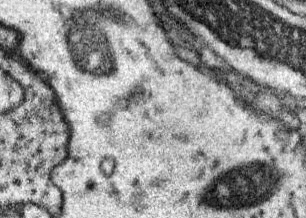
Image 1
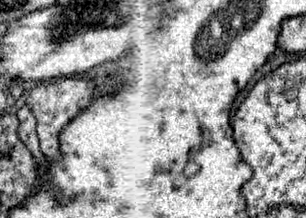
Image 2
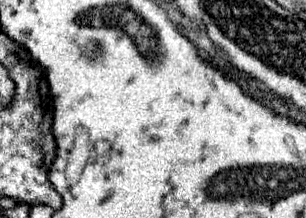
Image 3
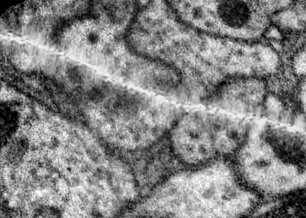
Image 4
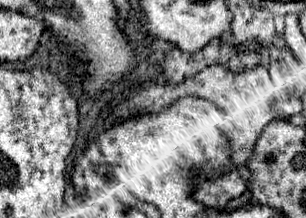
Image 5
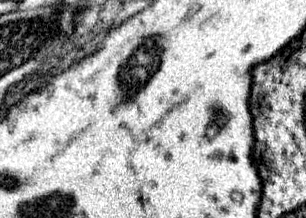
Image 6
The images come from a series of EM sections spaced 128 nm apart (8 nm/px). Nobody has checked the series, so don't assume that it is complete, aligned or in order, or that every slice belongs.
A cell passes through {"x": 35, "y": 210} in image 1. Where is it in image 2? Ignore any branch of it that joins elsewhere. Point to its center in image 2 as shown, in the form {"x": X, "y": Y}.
{"x": 288, "y": 217}

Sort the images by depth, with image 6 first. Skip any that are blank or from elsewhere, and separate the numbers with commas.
6, 3, 1, 2, 5, 4

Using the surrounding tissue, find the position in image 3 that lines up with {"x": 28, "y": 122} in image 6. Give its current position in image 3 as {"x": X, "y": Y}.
{"x": 270, "y": 120}

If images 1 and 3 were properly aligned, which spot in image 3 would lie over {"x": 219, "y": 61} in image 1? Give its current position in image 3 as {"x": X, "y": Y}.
{"x": 222, "y": 62}

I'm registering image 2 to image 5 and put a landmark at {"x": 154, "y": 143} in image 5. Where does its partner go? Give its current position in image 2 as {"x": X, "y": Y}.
{"x": 157, "y": 139}

